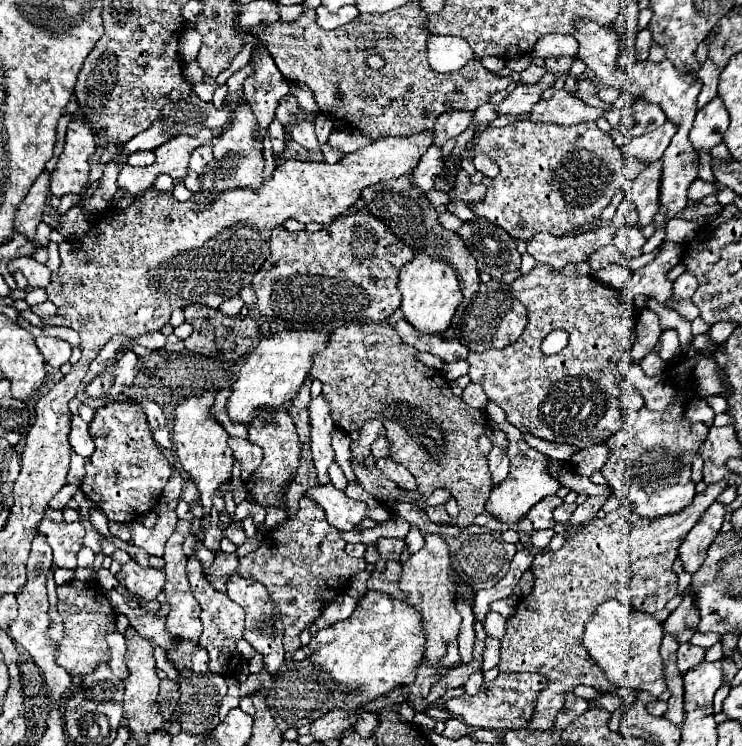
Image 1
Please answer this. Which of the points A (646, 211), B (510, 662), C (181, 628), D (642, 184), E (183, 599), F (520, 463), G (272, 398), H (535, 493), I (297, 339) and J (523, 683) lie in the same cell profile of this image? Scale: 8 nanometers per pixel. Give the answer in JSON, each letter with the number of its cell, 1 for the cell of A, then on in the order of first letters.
{"A":1,"B":2,"C":3,"D":1,"E":3,"F":4,"G":5,"H":4,"I":5,"J":6}

